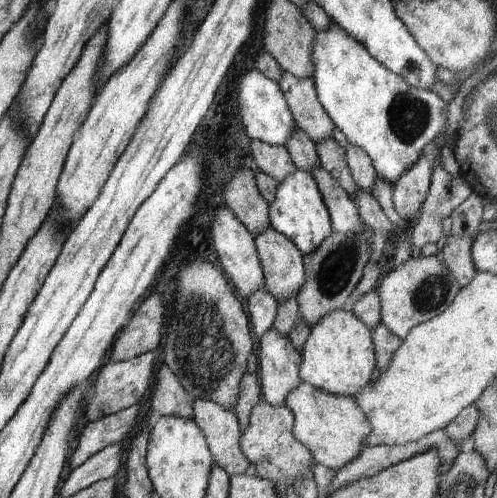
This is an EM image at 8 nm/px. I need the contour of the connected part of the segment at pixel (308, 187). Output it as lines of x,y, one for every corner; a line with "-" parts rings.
296,170
296,174
290,174
284,182
278,184
276,198
268,208
270,208
271,228
288,238
303,256
316,250
334,232
322,194
311,174
304,170

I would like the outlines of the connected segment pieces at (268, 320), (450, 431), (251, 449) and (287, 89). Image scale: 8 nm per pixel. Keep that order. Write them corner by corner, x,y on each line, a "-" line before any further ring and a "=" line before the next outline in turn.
265,287
252,292
247,299
250,324
252,324
256,336
262,338
264,334
268,334
270,330
274,329
279,304
=
476,406
464,408
448,426
444,432
454,442
459,453
472,452
475,449
472,434
476,432
476,424
480,420
480,412
=
261,401
252,408
250,422
240,438
240,448
251,465
256,466
256,475
268,481
279,481
286,478
302,478
314,466
312,452
300,444
294,434
294,414
284,406
271,406
=
282,72
279,88
294,116
297,129
318,144
334,139
334,122
330,120
324,106
318,101
316,86
311,78
296,78

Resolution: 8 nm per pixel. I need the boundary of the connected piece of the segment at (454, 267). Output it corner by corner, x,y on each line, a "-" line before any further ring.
450,235
444,249
441,250
445,266
461,288
468,286
477,274
472,254
470,254
472,242
470,238
456,238

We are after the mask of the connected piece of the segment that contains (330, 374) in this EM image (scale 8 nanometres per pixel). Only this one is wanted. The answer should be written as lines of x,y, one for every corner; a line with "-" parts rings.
334,310
312,326
302,350
300,378
320,392
334,396
354,396
370,384
376,368
376,350
369,326
365,326
351,311

